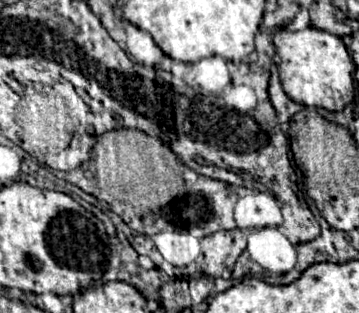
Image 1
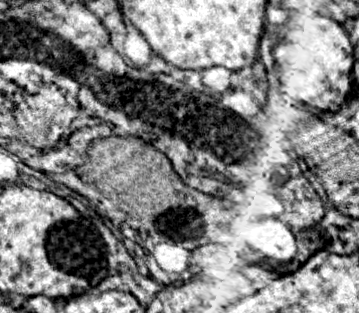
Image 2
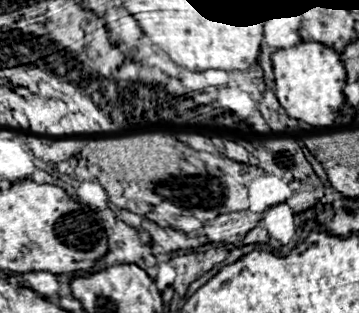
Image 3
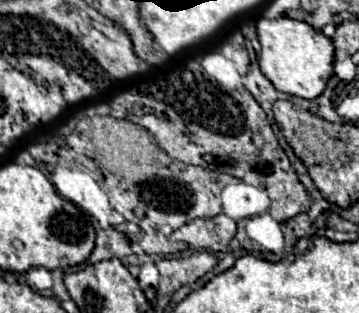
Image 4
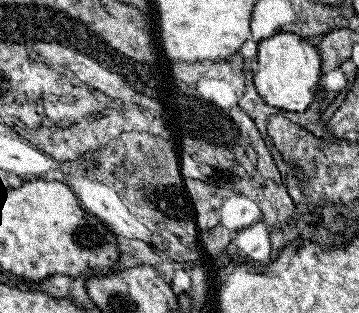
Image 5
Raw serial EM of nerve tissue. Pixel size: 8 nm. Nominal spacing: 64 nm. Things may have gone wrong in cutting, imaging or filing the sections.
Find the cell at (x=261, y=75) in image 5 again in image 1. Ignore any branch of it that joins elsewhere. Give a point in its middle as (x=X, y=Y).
(x=315, y=68)

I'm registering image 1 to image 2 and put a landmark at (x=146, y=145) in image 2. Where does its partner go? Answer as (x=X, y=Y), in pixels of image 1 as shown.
(x=149, y=139)

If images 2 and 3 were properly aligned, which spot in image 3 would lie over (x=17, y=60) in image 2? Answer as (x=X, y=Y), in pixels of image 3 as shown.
(x=16, y=70)

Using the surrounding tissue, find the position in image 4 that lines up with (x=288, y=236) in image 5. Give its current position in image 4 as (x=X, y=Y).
(x=301, y=224)

